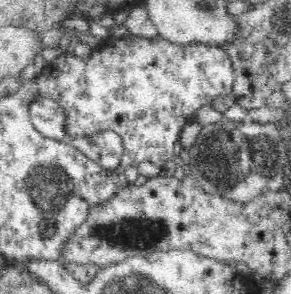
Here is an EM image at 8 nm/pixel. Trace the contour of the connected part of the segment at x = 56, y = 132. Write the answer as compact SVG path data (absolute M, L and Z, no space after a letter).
M50 95L35 98L29 107L31 122L44 136L58 141L78 141L64 133L64 104Z

